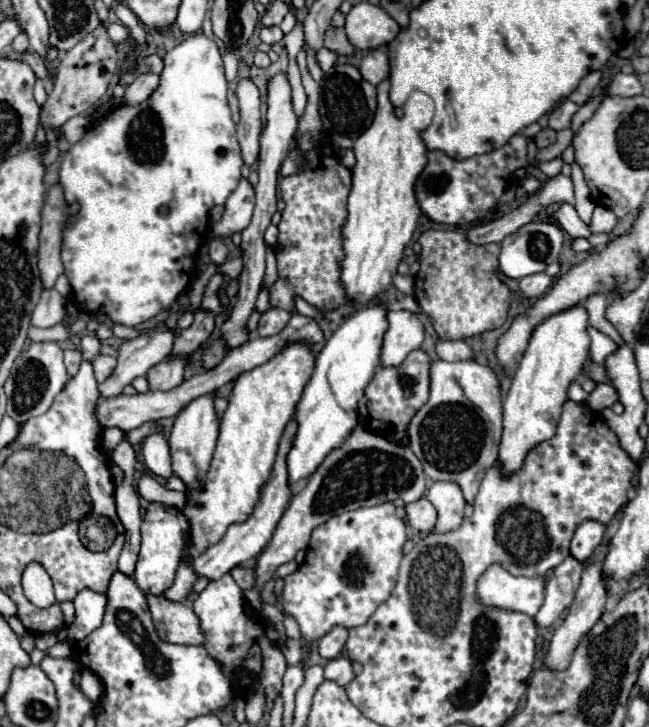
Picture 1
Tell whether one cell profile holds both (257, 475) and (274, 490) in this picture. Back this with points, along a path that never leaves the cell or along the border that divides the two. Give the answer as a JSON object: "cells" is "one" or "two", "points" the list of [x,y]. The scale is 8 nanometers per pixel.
{"cells":"two","points":[[231,525],[245,524],[245,521],[249,520],[251,513],[256,509],[261,491],[265,488],[273,472],[279,441],[285,432],[285,428]]}

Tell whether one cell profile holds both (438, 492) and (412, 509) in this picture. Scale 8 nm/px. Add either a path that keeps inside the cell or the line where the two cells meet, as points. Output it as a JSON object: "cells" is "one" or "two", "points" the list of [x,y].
{"cells":"two","points":[[424,496],[437,509],[438,517],[433,532]]}

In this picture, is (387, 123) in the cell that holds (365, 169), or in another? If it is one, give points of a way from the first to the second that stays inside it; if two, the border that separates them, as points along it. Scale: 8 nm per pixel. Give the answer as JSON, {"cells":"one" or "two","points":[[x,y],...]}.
{"cells":"one","points":[[374,141]]}

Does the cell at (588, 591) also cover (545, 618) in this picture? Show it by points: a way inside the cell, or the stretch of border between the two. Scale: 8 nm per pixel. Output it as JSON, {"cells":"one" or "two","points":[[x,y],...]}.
{"cells":"two","points":[[552,629],[561,622],[561,617],[567,613],[568,608],[571,606],[576,590],[580,585],[582,570],[584,570],[585,565]]}

